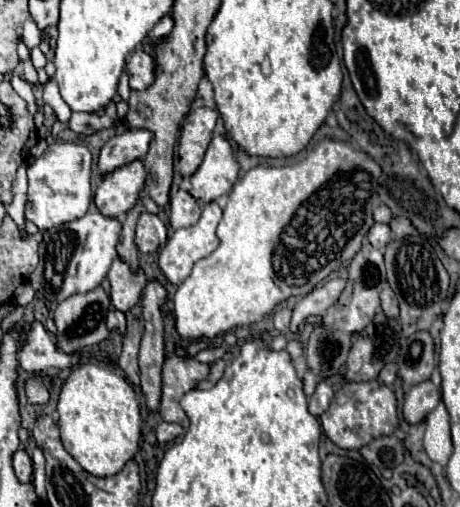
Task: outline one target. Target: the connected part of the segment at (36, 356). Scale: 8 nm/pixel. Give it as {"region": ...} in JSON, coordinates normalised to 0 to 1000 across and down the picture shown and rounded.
{"region":[[[83,631],[65,639],[52,679],[39,694],[39,714],[57,734],[91,734],[109,722],[128,728],[157,726],[185,712],[178,698],[126,698],[117,675],[109,671],[109,659]]]}

